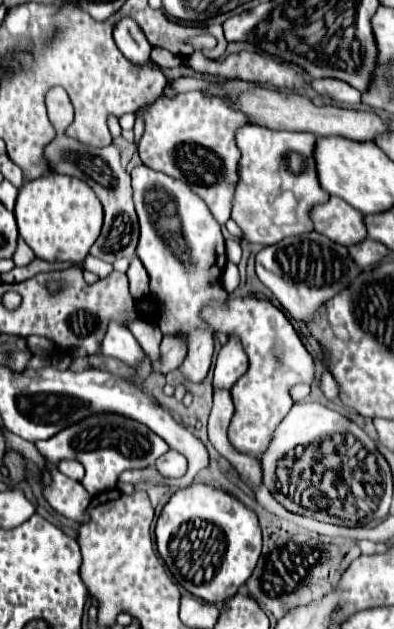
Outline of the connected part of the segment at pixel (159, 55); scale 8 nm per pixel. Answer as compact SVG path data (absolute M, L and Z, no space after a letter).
M152 48L152 58L154 64L158 64L160 68L176 68L182 64L180 56L174 56L172 52L164 50L164 48Z

